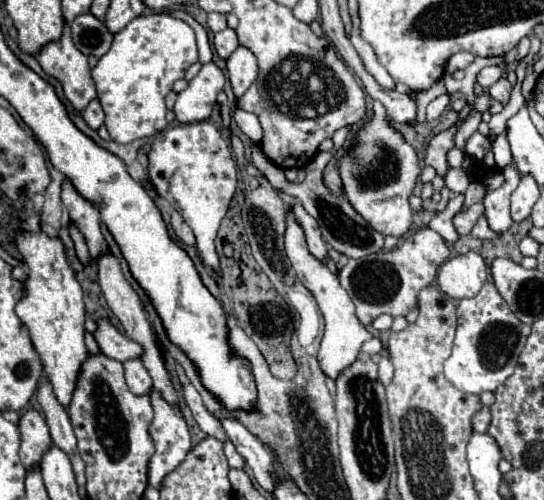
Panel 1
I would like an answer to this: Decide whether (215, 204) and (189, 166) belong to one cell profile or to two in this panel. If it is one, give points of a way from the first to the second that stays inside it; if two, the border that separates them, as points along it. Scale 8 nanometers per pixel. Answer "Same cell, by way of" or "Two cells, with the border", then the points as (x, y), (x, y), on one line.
Same cell, by way of (205, 185)

